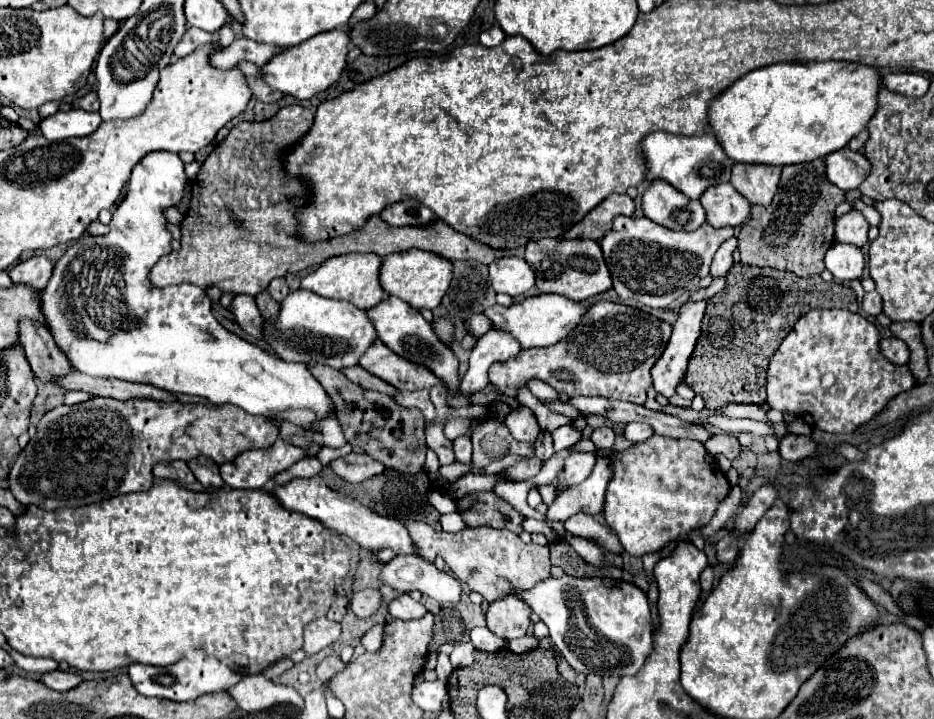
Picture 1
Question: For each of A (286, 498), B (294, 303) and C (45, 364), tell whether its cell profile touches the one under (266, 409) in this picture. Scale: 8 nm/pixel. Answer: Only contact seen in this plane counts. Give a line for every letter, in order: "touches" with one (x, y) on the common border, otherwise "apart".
A: apart
B: touches (287, 361)
C: touches (59, 346)

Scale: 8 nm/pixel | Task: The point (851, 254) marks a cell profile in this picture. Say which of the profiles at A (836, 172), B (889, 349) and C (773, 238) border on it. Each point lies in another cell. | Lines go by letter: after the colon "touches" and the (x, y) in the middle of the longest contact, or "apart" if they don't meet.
A: apart
B: apart
C: touches (825, 254)

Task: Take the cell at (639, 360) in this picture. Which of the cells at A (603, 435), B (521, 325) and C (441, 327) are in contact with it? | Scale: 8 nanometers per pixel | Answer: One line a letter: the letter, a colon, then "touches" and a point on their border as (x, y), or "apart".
A: apart
B: touches (558, 341)
C: apart

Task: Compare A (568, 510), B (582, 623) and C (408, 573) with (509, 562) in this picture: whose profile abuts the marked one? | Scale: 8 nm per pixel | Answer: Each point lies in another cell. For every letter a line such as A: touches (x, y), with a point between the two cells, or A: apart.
A: apart
B: touches (530, 587)
C: touches (454, 576)

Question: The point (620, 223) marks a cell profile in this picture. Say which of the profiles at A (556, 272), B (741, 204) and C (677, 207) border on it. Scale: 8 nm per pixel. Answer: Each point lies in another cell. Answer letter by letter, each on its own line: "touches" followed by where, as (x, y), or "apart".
A: touches (606, 264)
B: touches (716, 227)
C: touches (672, 229)

